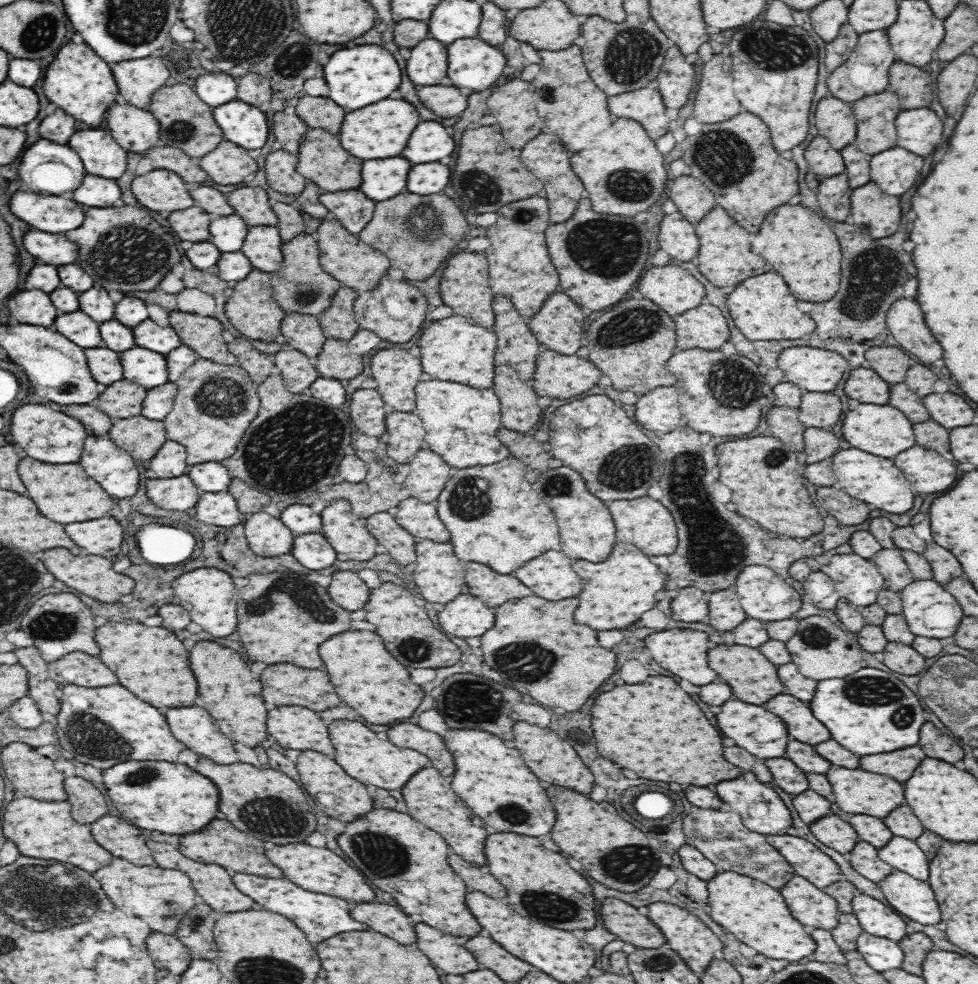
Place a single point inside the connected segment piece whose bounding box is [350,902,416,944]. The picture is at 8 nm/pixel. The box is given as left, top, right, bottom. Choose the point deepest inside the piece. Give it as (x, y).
(388, 920)

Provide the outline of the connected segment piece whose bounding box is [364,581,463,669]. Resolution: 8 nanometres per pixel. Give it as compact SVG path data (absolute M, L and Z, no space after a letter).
M386 581L380 585L371 590L368 602L364 604L366 620L376 626L375 633L382 636L388 652L398 662L402 662L406 668L439 669L453 666L460 661L463 654L461 648L452 643L446 633L434 627L419 596L408 584L401 587Z

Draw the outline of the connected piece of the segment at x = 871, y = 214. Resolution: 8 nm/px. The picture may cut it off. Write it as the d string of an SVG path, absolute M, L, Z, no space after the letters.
M868 182L852 194L852 218L862 232L874 238L892 236L902 220L900 200L896 196L886 196L878 184Z

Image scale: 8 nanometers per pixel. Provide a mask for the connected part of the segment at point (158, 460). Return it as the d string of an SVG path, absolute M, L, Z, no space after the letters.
M166 440L149 461L149 468L156 472L156 479L182 476L188 466L184 446L174 440Z

